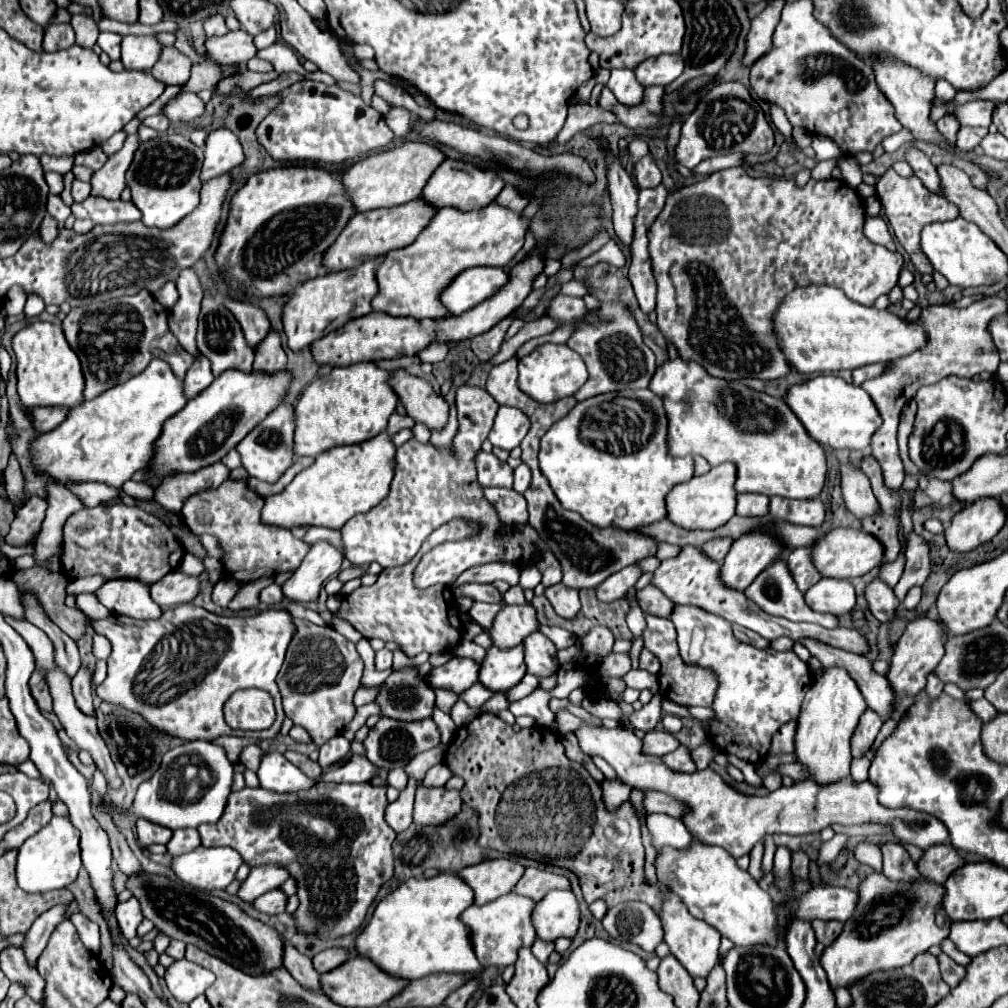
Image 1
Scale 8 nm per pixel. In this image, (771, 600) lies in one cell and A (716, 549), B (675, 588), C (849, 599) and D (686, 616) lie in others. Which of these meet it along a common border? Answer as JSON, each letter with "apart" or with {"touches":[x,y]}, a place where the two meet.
{"A":"apart","B":{"touches":[784,617]},"C":{"touches":[815,610]},"D":"apart"}

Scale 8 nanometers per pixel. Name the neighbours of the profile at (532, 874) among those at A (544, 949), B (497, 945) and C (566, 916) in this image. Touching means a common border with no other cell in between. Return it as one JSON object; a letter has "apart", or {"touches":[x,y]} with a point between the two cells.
{"A":"apart","B":{"touches":[523,895]},"C":{"touches":[550,891]}}

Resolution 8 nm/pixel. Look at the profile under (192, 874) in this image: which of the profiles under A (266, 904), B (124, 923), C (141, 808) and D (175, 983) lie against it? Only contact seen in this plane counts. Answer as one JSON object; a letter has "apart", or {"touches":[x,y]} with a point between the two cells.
{"A":"apart","B":"apart","C":"apart","D":"apart"}

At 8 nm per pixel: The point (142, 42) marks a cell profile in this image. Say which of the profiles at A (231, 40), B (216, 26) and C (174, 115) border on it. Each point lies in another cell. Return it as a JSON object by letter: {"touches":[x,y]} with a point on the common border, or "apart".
{"A":"apart","B":"apart","C":"apart"}

